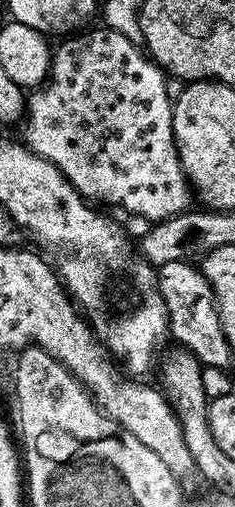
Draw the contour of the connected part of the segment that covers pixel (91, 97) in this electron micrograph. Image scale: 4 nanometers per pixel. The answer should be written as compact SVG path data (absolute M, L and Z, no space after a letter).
M99 28L99 30L91 31L90 34L85 33L87 32L77 32L72 36L62 37L58 41L61 42L58 46L56 43L55 49L51 54L49 77L45 79L42 85L36 87L30 93L33 94L30 98L29 95L27 98L27 109L23 114L23 119L25 118L24 145L28 146L40 158L46 158L51 164L55 164L59 168L59 172L63 172L66 180L86 200L92 200L94 203L106 202L109 206L122 206L123 209L130 210L131 213L138 214L141 218L149 218L148 221L150 223L162 222L164 218L173 218L177 214L185 213L191 206L191 183L186 178L185 169L182 168L181 161L177 155L177 145L173 135L174 99L169 97L165 87L165 79L167 77L165 71L149 57L142 47L133 44L131 40L127 39L120 32Z

